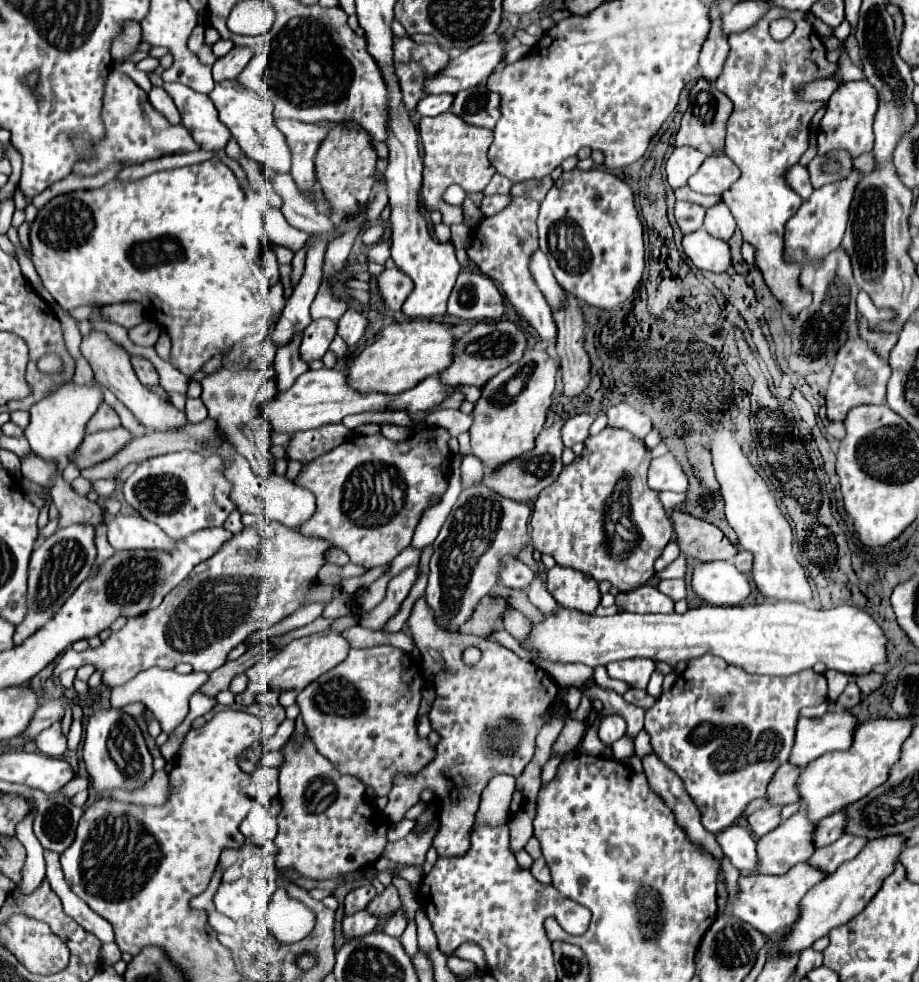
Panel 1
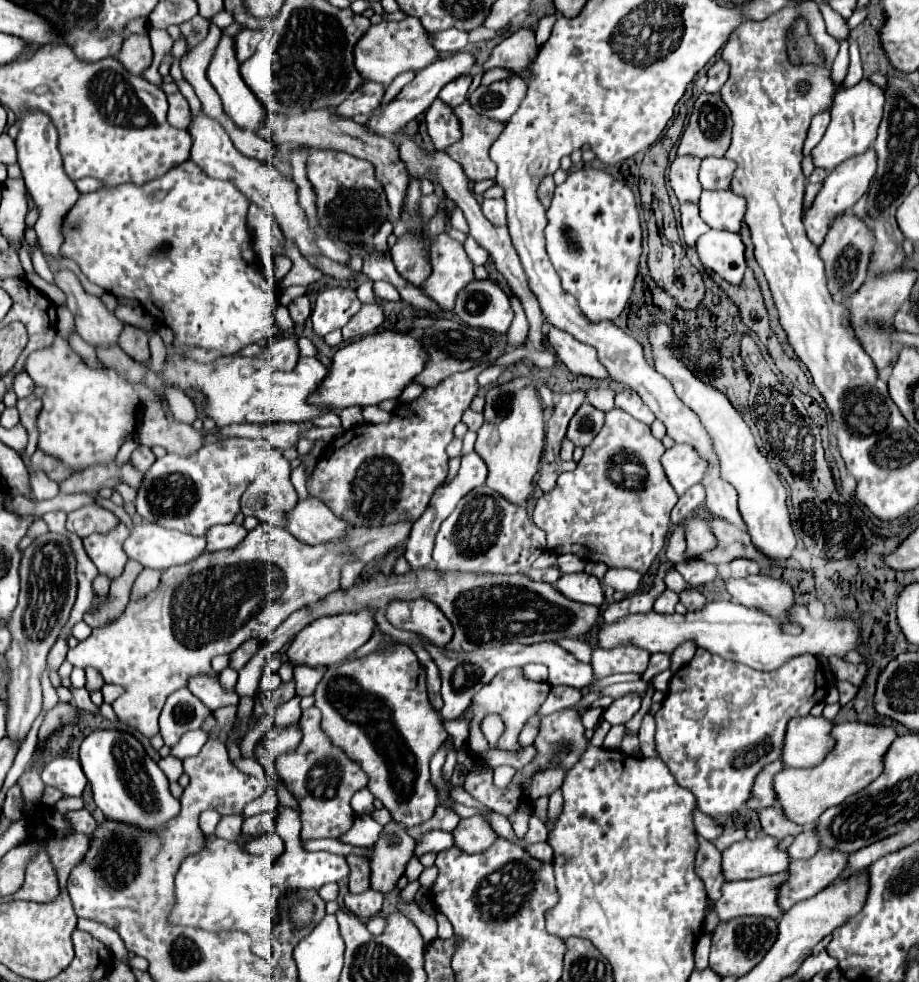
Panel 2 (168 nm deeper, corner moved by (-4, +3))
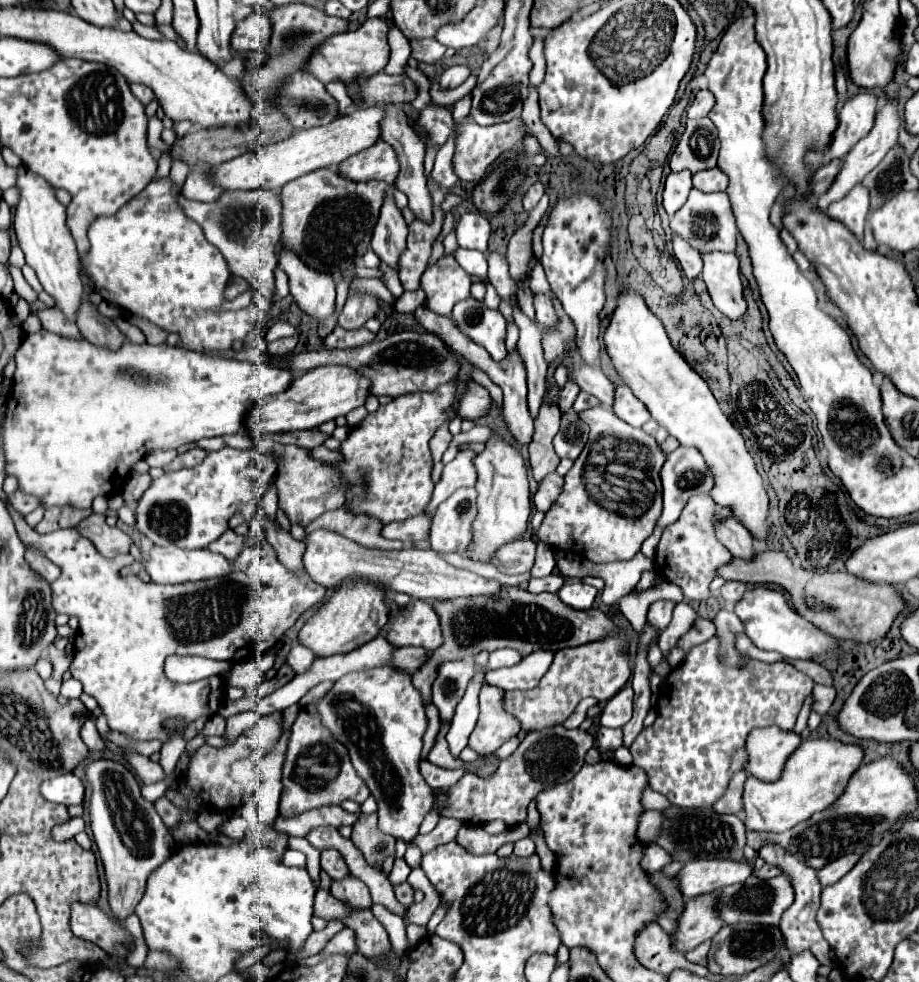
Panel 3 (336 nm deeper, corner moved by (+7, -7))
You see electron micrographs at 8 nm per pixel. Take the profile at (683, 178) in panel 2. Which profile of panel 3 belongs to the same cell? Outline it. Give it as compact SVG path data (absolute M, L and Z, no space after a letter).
M671 172L665 182L665 192L663 192L663 206L669 216L673 216L685 202L691 192L691 172Z

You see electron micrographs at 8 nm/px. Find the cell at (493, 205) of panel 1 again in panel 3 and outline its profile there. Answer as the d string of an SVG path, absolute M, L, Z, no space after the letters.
M479 212L463 214L455 232L457 232L457 242L461 248L479 250L483 254L487 252L487 240L491 234L491 226L483 214Z

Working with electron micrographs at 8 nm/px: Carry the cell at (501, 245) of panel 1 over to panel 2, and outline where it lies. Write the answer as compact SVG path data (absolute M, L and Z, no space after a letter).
M544 320L544 330L548 344L554 348L560 362L564 362L572 372L592 376L592 378L608 378L606 368L598 362L596 350L578 342L574 336L554 328L550 322Z

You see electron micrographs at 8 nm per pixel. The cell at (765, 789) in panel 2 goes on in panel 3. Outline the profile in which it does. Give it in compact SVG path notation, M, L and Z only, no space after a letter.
M735 772L735 776L729 780L729 786L725 790L725 794L713 804L713 810L719 814L739 814L741 812L741 794L743 794L743 784L747 780L747 774Z

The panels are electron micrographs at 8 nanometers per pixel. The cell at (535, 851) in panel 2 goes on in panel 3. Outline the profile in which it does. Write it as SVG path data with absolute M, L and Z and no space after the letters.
M529 836L517 840L513 846L515 846L515 850L513 850L515 856L531 856L535 852L535 842Z

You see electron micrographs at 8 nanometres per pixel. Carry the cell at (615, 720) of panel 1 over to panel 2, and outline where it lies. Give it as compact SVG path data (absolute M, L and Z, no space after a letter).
M628 694L624 698L618 698L604 710L604 720L610 724L626 724L640 708L640 698L634 694Z

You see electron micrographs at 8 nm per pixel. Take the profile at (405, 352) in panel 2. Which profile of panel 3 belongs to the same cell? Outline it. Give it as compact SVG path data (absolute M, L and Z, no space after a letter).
M319 366L293 378L291 386L285 392L269 396L261 404L257 404L247 414L245 426L253 440L261 440L265 434L317 428L327 420L335 420L337 416L345 416L353 408L363 406L369 396L369 386L371 384L367 378L359 376L347 366Z

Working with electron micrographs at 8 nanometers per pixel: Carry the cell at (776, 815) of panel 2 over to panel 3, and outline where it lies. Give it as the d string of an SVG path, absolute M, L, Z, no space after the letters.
M765 844L761 850L759 850L759 856L765 860L765 864L773 864L773 866L779 866L783 870L783 874L789 876L791 880L791 886L795 890L795 900L793 904L783 912L781 916L781 922L779 922L779 928L783 932L783 938L787 942L787 950L789 954L799 954L803 950L809 950L821 964L827 964L827 966L835 966L837 964L837 958L831 950L831 946L827 944L827 940L823 940L823 934L819 932L819 924L815 924L815 912L819 910L819 896L821 896L821 884L815 876L815 870L813 868L807 868L805 864L799 864L799 860L795 860L789 852L783 852L783 848L777 848L775 844Z

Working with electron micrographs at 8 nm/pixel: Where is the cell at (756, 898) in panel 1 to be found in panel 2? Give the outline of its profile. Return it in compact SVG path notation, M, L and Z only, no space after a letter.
M790 872L726 882L722 888L722 898L716 904L720 920L732 920L738 916L764 916L778 920L778 916L782 916L778 890L786 878L790 878Z

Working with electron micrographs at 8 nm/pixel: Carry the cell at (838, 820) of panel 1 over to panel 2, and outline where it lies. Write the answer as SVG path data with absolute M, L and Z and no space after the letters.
M810 828L810 830L800 832L800 834L794 838L792 846L788 848L788 854L790 854L790 858L810 858L810 856L814 856L818 850L820 850L820 838L818 838L816 830Z

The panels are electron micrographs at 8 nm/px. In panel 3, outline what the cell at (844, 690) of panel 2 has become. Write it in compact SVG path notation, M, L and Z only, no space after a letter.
M815 686L813 688L813 702L811 702L811 710L813 712L817 712L817 714L827 714L827 710L829 710L829 706L833 704L833 700L835 700L835 688L831 688L831 686Z

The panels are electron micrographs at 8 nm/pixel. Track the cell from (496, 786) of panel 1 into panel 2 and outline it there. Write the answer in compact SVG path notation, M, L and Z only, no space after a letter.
M498 766L493 770L493 782L500 789L507 788L516 773L516 769L511 766Z

